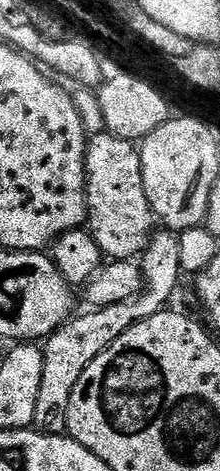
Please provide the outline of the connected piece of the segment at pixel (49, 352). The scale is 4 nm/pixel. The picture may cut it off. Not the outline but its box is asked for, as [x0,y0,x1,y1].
[33,230,184,436]

